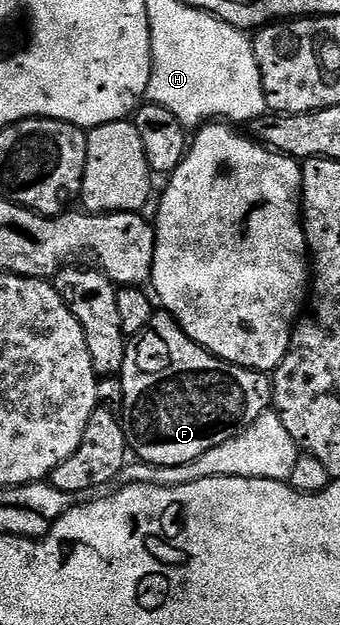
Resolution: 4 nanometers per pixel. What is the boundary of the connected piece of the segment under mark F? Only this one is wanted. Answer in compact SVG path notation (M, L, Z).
M156 314L149 322L149 326L145 326L145 330L141 330L141 334L130 337L127 341L127 353L125 354L125 366L121 373L123 381L123 389L125 390L125 402L121 419L124 428L127 429L127 442L132 453L135 452L140 461L144 464L156 464L157 466L181 466L185 462L193 462L193 458L201 458L201 454L213 450L213 446L221 446L221 442L229 442L229 438L233 438L237 434L241 434L250 426L251 421L255 420L265 411L272 407L271 390L273 380L270 375L262 372L254 372L248 368L242 368L236 364L225 362L221 358L217 358L211 352L207 352L197 342L193 342L187 337L181 329L179 323L171 316L166 314Z

